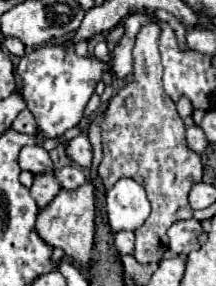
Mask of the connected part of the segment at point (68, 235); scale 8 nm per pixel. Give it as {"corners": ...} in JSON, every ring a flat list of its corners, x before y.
{"corners":[[84,183,78,189,60,189,60,193,38,213,36,231,52,247,62,249,72,261,86,267,94,245,94,183]]}

